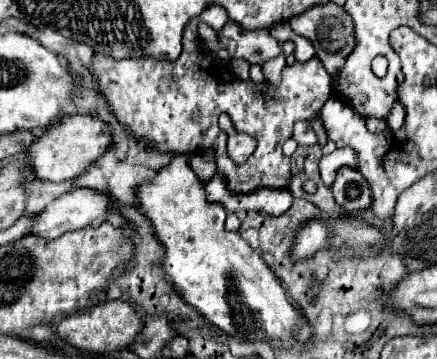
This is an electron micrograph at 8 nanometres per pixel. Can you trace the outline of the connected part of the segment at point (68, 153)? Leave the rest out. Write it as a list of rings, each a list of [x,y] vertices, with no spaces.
[[[69,115],[65,117],[55,129],[45,131],[27,151],[31,167],[37,173],[37,179],[47,181],[73,181],[79,175],[83,175],[89,167],[95,165],[95,161],[111,149],[113,135],[109,131],[101,131],[101,127],[107,127],[105,121],[91,117],[91,115]]]

